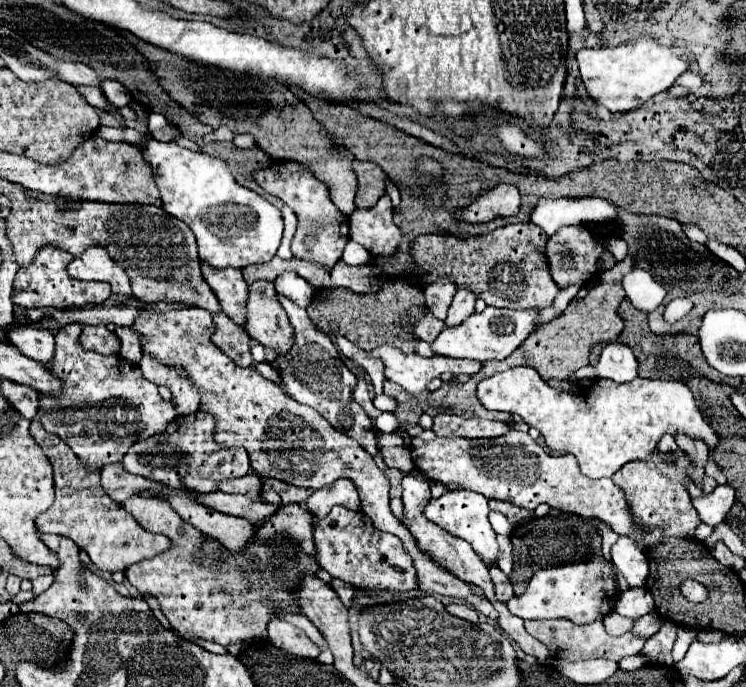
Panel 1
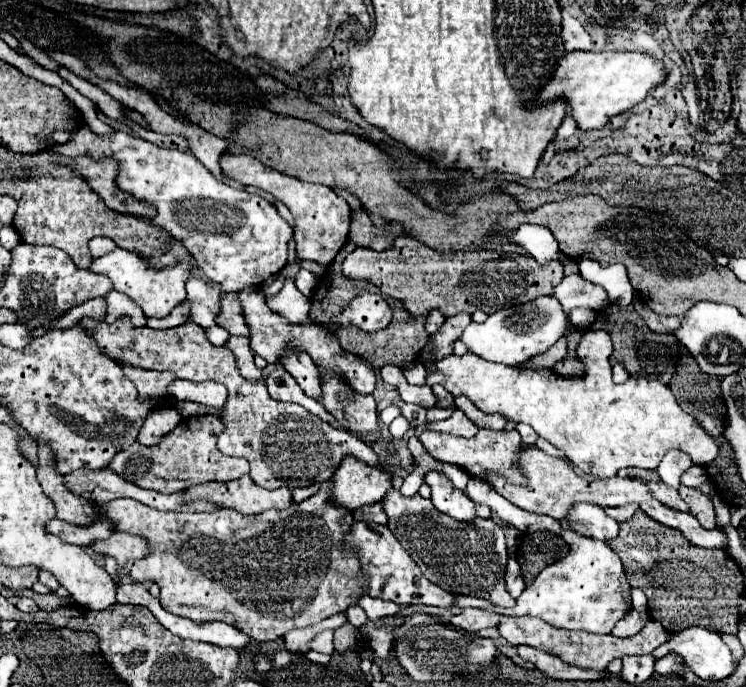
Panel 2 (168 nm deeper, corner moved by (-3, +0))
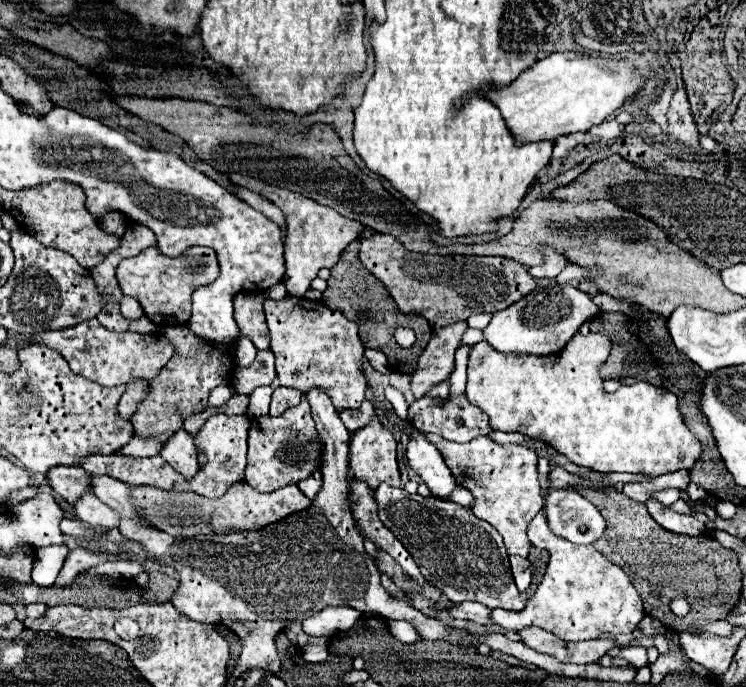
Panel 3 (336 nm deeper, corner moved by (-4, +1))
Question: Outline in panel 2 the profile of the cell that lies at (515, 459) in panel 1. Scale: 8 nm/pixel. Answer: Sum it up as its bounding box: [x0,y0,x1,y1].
[483,445,727,549]

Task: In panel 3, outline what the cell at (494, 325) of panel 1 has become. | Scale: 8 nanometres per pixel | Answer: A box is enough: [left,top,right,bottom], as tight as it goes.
[482,286,598,356]

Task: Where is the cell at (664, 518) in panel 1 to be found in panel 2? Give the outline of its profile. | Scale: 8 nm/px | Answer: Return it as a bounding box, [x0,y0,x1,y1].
[617,469,689,511]

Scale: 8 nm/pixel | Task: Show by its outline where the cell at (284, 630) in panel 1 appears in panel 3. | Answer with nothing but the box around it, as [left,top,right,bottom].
[302,606,360,636]

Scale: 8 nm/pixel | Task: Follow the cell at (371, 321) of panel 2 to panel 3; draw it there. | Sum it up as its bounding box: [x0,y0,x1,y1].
[264,296,368,412]

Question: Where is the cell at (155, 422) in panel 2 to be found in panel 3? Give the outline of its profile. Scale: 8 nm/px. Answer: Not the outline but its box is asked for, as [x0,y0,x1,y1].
[120,436,164,456]

